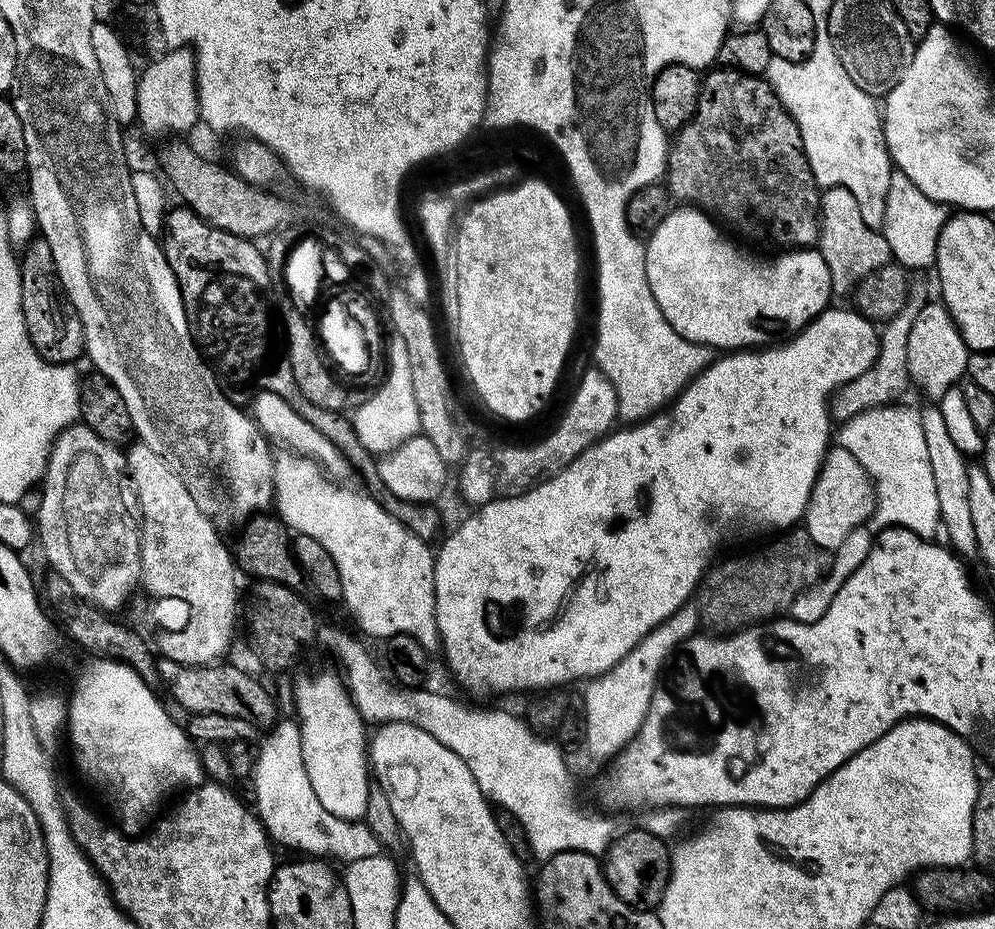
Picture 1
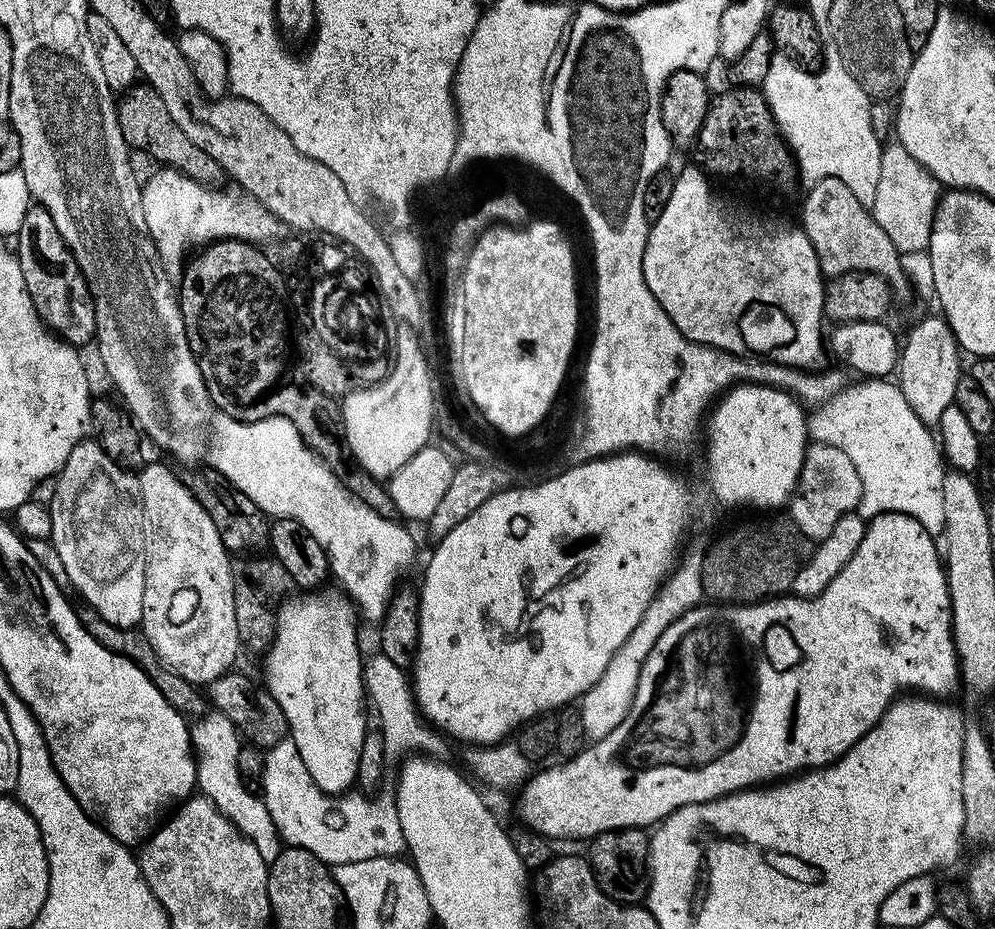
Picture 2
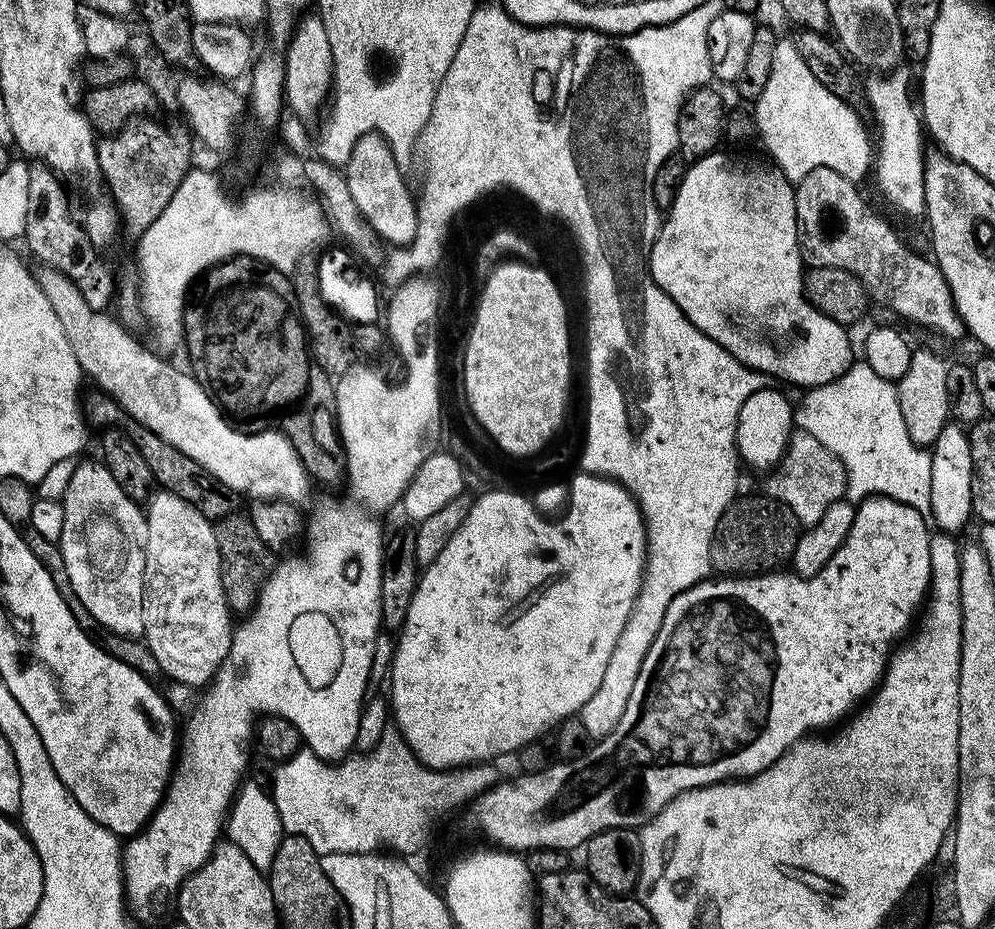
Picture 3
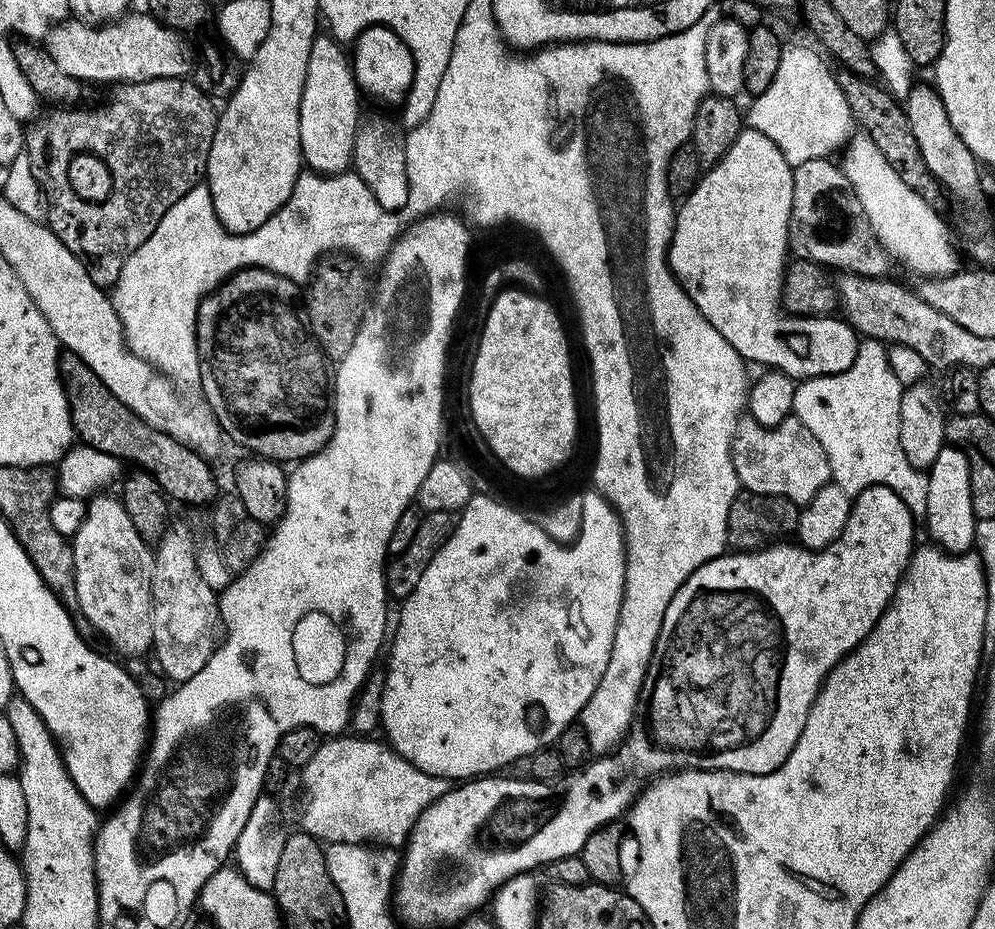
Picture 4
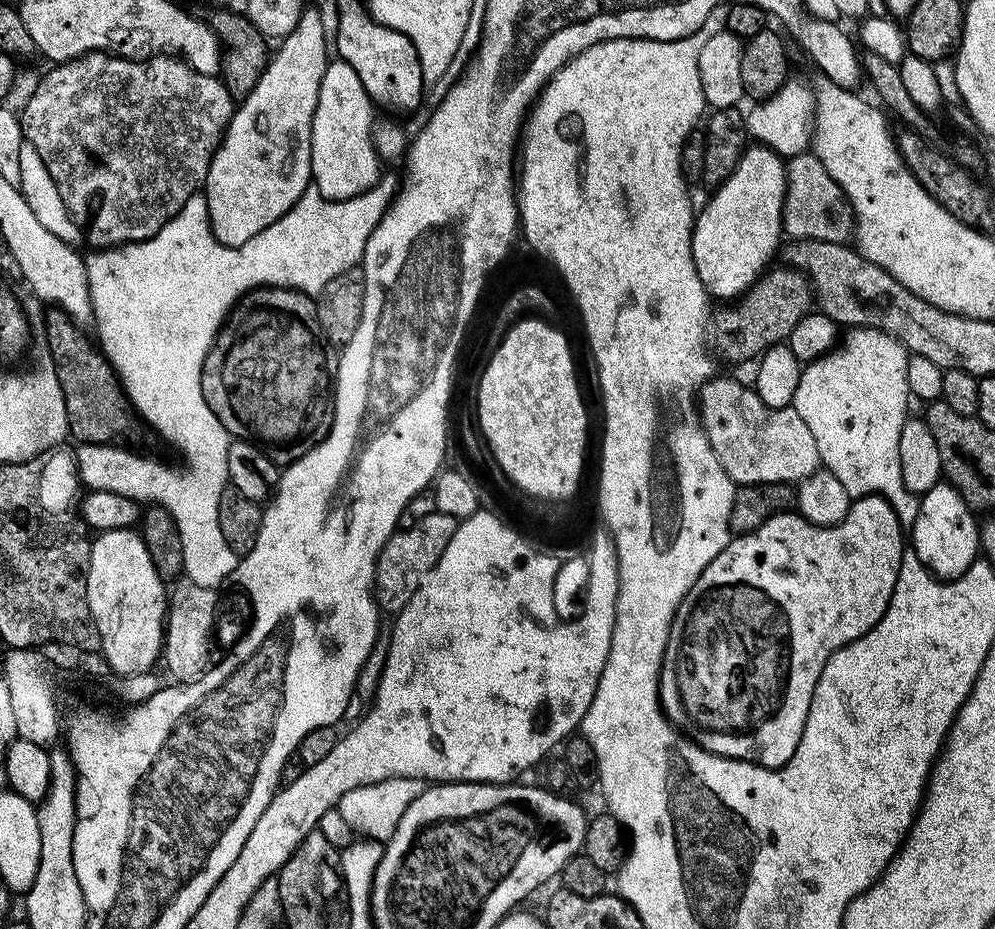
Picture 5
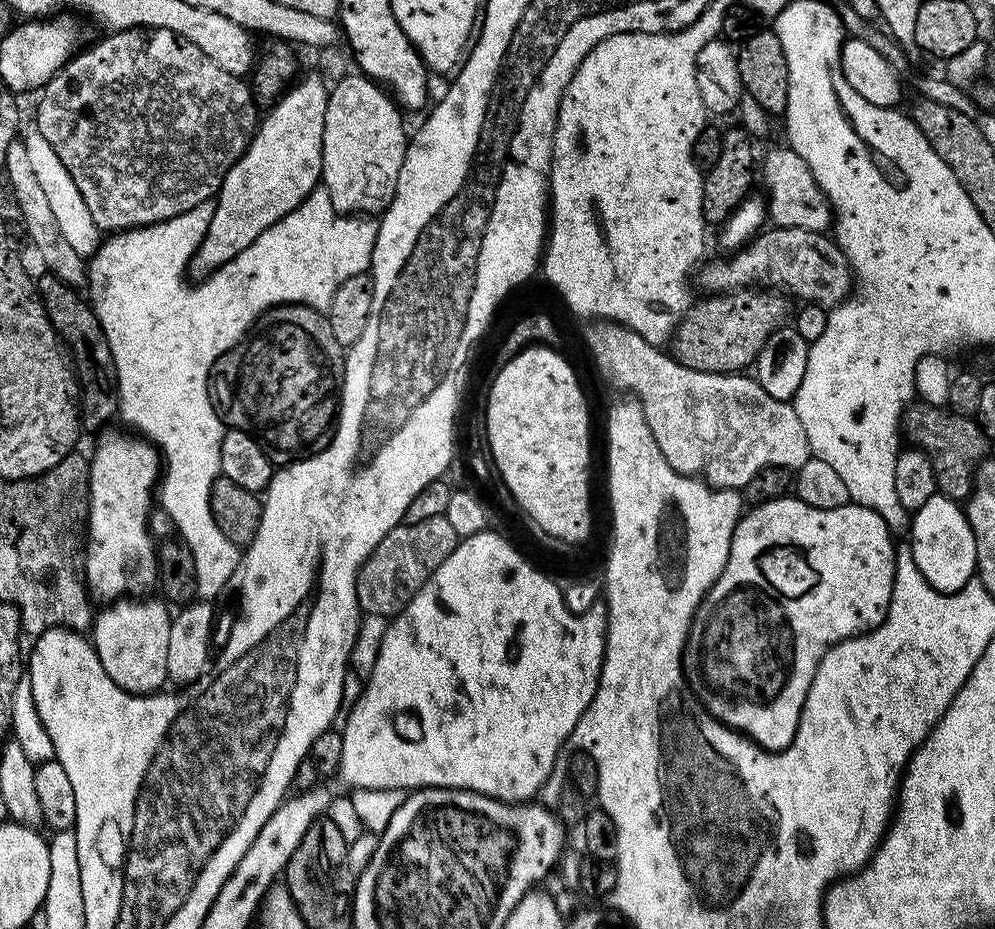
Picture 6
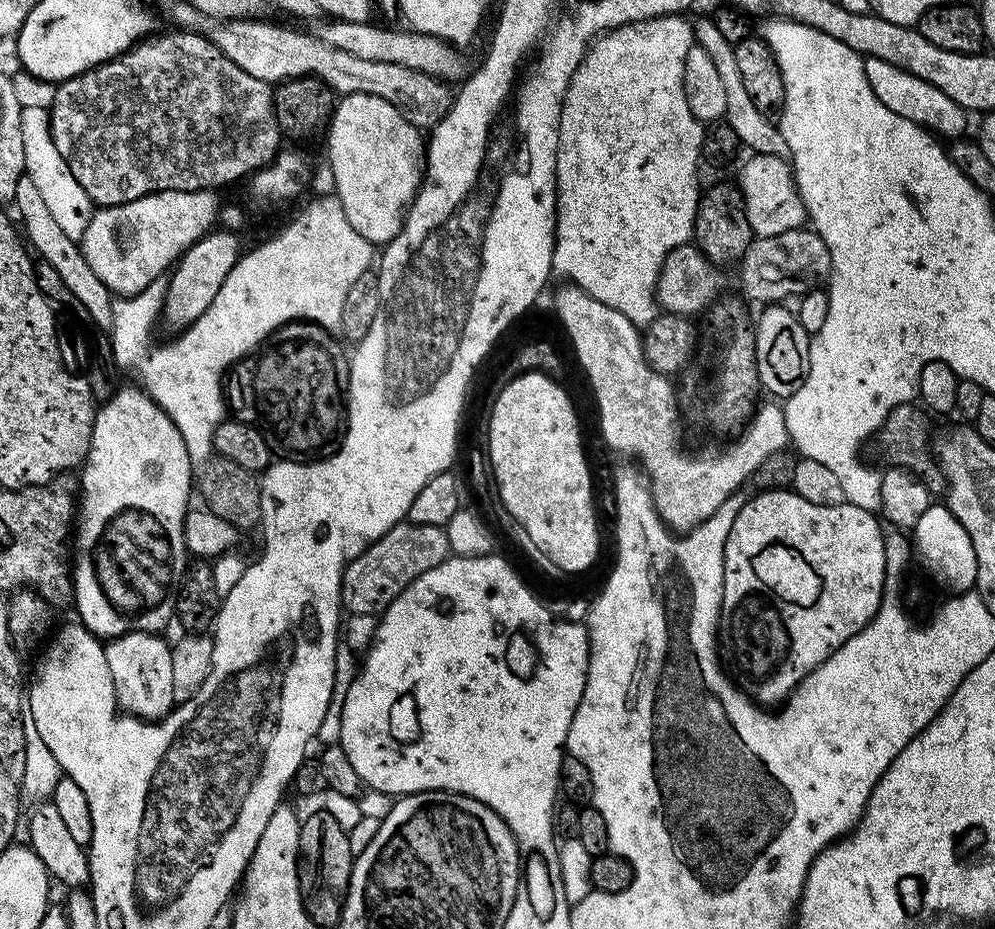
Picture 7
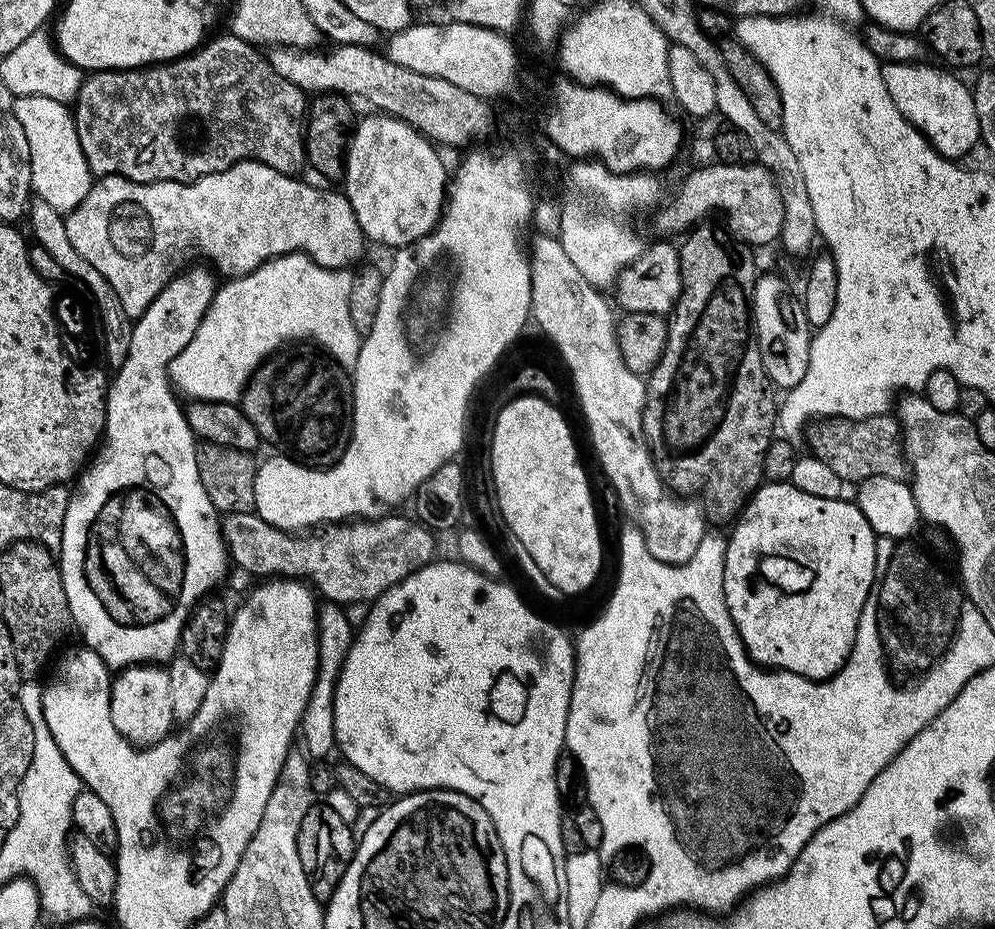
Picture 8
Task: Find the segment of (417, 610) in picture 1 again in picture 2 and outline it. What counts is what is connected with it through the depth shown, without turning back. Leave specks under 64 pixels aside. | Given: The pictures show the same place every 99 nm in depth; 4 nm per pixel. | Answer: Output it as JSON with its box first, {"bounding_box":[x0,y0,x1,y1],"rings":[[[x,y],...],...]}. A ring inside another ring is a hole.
{"bounding_box":[208,414,416,622],"rings":[[[223,414],[217,415],[215,418],[217,419],[216,429],[212,432],[212,445],[208,448],[208,460],[217,468],[215,471],[219,473],[231,487],[235,488],[237,492],[246,494],[246,498],[250,498],[250,502],[254,502],[254,506],[258,506],[262,509],[265,516],[269,518],[294,518],[294,522],[302,522],[302,526],[306,526],[306,530],[310,530],[310,534],[314,534],[314,539],[317,540],[318,546],[322,546],[322,550],[326,550],[331,575],[334,577],[334,580],[337,580],[337,582],[341,584],[337,585],[347,593],[352,603],[356,605],[359,615],[363,617],[363,619],[365,616],[366,619],[373,620],[373,622],[383,620],[386,610],[388,609],[388,604],[392,601],[393,595],[398,587],[398,581],[396,581],[396,579],[411,566],[412,559],[416,556],[416,544],[412,541],[411,534],[403,528],[405,525],[403,523],[400,523],[401,525],[396,524],[397,521],[395,519],[387,520],[386,518],[382,518],[382,514],[374,514],[374,510],[370,510],[370,506],[366,506],[362,503],[362,501],[338,479],[336,473],[332,471],[332,467],[305,444],[302,434],[298,434],[294,422],[290,422],[281,416],[262,418],[258,422],[235,420]]]}

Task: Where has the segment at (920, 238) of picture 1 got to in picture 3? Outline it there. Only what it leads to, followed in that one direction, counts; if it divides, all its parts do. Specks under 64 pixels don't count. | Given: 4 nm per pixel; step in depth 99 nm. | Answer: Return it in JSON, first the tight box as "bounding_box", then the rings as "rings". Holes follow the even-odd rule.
{"bounding_box":[862,67,925,217],"rings":[[[905,67],[893,69],[889,73],[871,73],[866,76],[862,88],[865,93],[865,103],[871,108],[880,130],[879,138],[876,138],[876,155],[874,158],[874,176],[883,196],[902,214],[921,217],[925,213],[924,196],[924,127],[921,113],[919,112],[914,96],[910,94],[910,74]]]}

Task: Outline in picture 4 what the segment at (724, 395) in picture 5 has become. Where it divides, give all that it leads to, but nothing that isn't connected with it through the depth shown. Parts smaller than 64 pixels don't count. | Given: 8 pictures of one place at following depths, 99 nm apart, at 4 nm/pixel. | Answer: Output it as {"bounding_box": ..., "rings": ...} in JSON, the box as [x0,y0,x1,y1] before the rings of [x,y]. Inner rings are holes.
{"bounding_box":[732,414,832,505],"rings":[[[794,414],[772,428],[764,428],[751,418],[742,418],[732,436],[732,461],[741,489],[767,496],[785,496],[798,505],[806,505],[832,478],[826,450]]]}

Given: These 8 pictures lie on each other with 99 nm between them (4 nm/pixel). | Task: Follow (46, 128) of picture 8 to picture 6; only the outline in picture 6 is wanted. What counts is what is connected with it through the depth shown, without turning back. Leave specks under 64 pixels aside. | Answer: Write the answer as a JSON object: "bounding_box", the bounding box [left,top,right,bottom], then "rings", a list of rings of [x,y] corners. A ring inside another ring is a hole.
{"bounding_box":[22,130,102,257],"rings":[[[35,130],[23,133],[22,139],[26,150],[30,154],[30,167],[34,170],[34,175],[38,178],[38,183],[42,185],[42,190],[46,193],[46,198],[50,202],[50,210],[54,210],[54,219],[58,221],[58,230],[62,230],[62,238],[70,242],[70,246],[82,257],[93,256],[101,246],[102,232],[97,228],[94,218],[90,214],[90,206],[86,206],[86,198],[78,190],[70,170],[54,154],[54,146],[42,138],[42,134]]]}

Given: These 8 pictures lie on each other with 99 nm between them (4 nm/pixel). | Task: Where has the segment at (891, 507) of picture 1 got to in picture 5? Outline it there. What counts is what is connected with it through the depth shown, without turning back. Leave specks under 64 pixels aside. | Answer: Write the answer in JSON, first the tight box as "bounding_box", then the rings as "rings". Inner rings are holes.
{"bounding_box":[794,328,921,530],"rings":[[[854,328],[847,333],[849,336],[843,337],[842,343],[827,352],[824,356],[819,356],[818,359],[811,361],[801,371],[800,381],[798,382],[798,390],[796,391],[796,399],[794,407],[796,413],[802,418],[802,422],[806,422],[806,426],[810,426],[810,434],[814,434],[814,442],[818,445],[818,454],[823,467],[834,474],[834,478],[838,478],[838,482],[842,482],[842,486],[846,486],[846,490],[854,498],[862,496],[880,496],[883,500],[888,500],[890,506],[894,510],[894,514],[898,518],[900,527],[905,530],[910,530],[915,524],[915,518],[918,517],[918,510],[921,497],[915,492],[908,491],[908,487],[902,482],[902,466],[898,462],[898,419],[896,416],[903,417],[904,411],[908,408],[908,400],[910,401],[910,393],[907,386],[907,364],[910,355],[904,343],[900,340],[895,340],[890,334],[878,332],[874,328]]]}

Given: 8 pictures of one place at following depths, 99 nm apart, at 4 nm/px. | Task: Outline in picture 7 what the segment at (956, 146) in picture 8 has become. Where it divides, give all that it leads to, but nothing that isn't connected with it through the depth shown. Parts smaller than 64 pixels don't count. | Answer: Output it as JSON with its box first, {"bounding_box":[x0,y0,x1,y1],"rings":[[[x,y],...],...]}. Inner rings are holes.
{"bounding_box":[864,58,967,140],"rings":[[[866,58],[864,69],[871,89],[878,94],[879,101],[896,114],[936,131],[941,137],[948,136],[947,139],[950,140],[957,139],[965,133],[963,131],[966,128],[967,113],[952,98],[943,94],[942,90],[922,82],[920,78],[904,70],[898,70],[888,62],[879,61],[878,58]]]}

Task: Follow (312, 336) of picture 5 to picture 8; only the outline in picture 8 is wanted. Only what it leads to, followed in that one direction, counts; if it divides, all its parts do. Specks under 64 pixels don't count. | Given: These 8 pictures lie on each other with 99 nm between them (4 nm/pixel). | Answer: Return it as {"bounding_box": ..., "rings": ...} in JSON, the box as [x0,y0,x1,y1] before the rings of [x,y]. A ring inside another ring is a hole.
{"bounding_box":[242,346,352,468],"rings":[[[316,346],[285,347],[282,354],[273,355],[256,367],[242,397],[246,418],[254,422],[265,445],[273,444],[277,453],[314,468],[337,464],[352,437],[352,381],[339,364],[320,360],[321,354],[321,349]]]}

